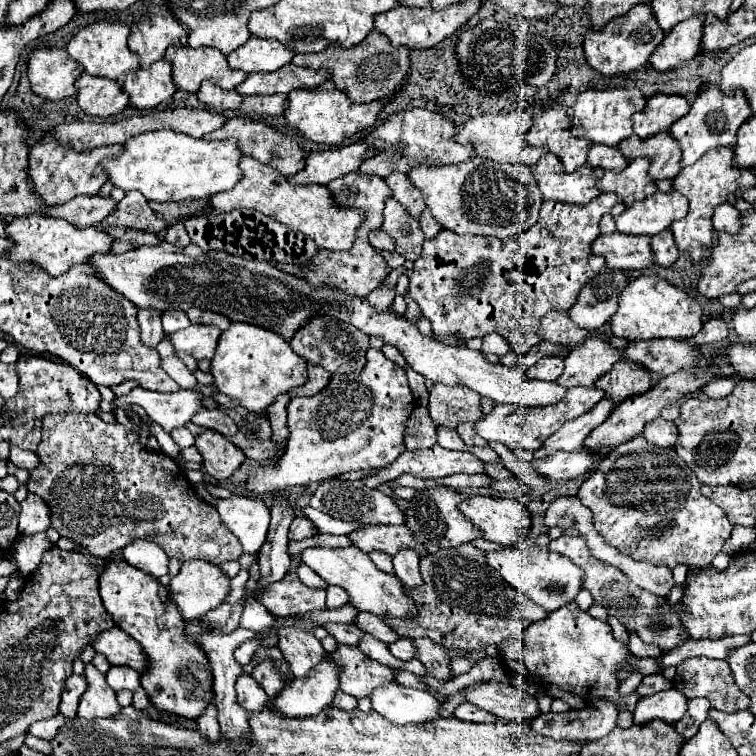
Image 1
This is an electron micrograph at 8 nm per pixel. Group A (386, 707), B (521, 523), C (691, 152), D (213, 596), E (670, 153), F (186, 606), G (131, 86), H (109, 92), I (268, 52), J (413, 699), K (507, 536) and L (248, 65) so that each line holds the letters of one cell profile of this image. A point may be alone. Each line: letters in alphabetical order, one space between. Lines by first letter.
A J
B K
C
D F
E
G
H
I L

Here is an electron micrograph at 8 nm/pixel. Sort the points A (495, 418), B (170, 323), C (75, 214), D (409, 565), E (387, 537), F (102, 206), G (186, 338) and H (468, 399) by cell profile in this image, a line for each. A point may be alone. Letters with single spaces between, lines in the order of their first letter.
A
B
C F
D
E
G
H

